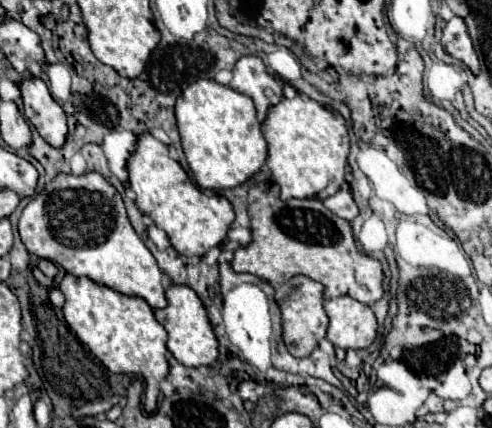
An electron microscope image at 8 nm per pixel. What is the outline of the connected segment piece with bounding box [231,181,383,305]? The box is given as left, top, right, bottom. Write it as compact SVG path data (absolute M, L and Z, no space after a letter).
M265 181L265 183L257 183L249 189L247 211L249 211L249 219L251 219L251 243L245 247L239 247L233 253L231 267L235 273L251 273L251 275L267 281L273 287L289 281L295 275L307 275L325 287L325 291L323 291L325 299L349 295L365 305L371 305L383 297L381 263L375 257L369 257L369 255L363 255L357 251L349 221L333 215L319 199L281 201L279 187L273 181Z

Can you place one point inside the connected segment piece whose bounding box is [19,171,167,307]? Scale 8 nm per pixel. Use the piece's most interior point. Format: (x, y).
(79, 221)

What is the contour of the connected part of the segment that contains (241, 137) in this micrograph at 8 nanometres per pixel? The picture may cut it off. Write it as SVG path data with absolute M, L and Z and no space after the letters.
M197 79L175 103L175 117L189 169L203 189L229 189L253 177L267 159L267 141L255 117L253 101L213 79Z

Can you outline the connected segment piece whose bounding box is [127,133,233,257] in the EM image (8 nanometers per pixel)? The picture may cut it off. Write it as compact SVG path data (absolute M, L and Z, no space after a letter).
M137 135L135 153L127 159L129 187L135 193L135 203L159 229L163 229L171 245L187 257L203 257L211 247L217 247L233 223L233 207L221 195L207 195L197 189L183 167L169 157L167 145L153 135Z

